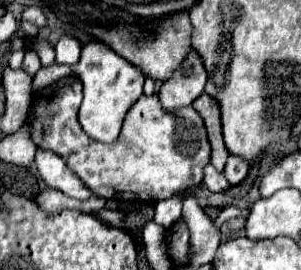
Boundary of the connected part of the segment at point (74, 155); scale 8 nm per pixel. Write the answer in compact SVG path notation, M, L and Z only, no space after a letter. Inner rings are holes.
M62 78L60 82L54 82L54 84L42 88L38 92L38 96L34 92L30 138L36 144L36 148L52 150L60 158L64 158L66 164L78 174L78 178L92 190L92 194L106 198L106 200L116 200L116 202L124 200L124 202L132 202L132 204L136 204L136 202L156 204L164 198L170 198L176 192L196 188L202 182L204 166L210 162L210 144L208 144L208 138L206 138L204 122L192 106L176 108L176 112L164 112L158 96L144 96L142 94L140 100L136 100L136 104L132 104L132 108L128 110L128 114L124 118L122 132L116 138L116 144L100 144L100 142L92 140L90 136L86 136L86 132L78 124L80 94L82 94L82 84L76 78ZM178 124L184 126L186 134L190 134L190 138L186 138L188 140L188 148L186 148L188 154L182 150L182 138L176 132Z

